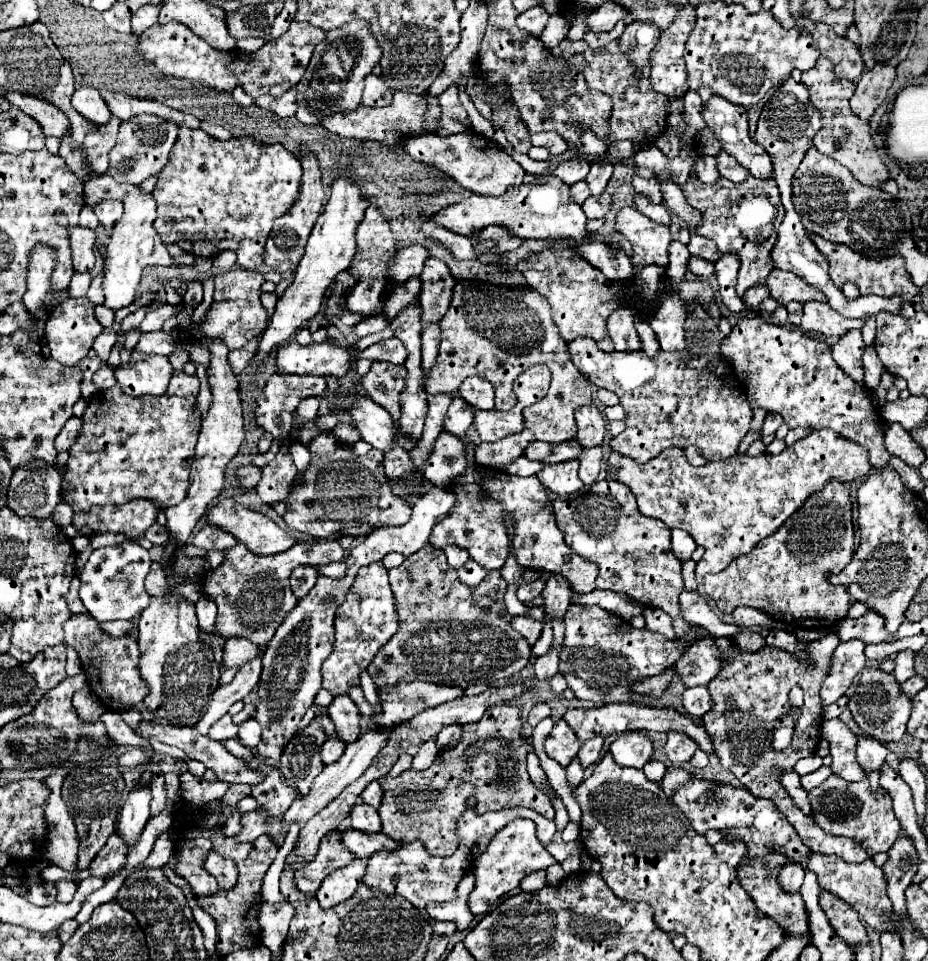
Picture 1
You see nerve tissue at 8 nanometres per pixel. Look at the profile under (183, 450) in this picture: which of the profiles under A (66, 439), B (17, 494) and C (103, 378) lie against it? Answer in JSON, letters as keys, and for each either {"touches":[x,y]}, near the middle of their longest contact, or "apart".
{"A":{"touches":[77,435]},"B":{"touches":[61,485]},"C":{"touches":[106,388]}}

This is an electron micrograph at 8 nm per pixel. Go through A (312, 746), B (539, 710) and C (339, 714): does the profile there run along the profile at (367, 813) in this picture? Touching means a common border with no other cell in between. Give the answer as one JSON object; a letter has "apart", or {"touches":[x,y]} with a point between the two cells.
{"A":"apart","B":"apart","C":"apart"}

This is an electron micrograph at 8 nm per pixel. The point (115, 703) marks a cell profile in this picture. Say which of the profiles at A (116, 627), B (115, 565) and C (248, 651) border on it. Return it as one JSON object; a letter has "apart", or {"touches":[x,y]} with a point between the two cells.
{"A":{"touches":[112,635]},"B":{"touches":[93,617]},"C":"apart"}

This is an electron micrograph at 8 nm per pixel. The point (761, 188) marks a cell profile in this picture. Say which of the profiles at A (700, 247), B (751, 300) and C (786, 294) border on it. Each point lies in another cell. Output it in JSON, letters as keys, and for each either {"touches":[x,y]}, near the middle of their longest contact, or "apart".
{"A":{"touches":[710,239]},"B":{"touches":[752,287]},"C":{"touches":[768,274]}}

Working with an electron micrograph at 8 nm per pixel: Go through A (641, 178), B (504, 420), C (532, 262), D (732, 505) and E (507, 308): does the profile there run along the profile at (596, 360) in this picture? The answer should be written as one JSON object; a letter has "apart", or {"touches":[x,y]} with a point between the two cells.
{"A":"apart","B":"apart","C":{"touches":[594,341]},"D":{"touches":[646,460]},"E":{"touches":[576,366]}}

